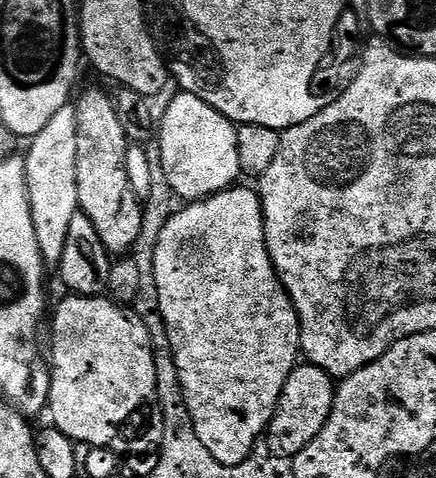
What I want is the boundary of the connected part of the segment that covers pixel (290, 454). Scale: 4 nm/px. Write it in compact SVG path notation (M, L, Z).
M311 364L297 365L290 372L286 384L282 388L282 396L278 400L276 409L272 412L272 419L268 421L266 444L272 454L289 460L296 457L326 424L332 411L332 401L336 395L336 386L326 371Z

